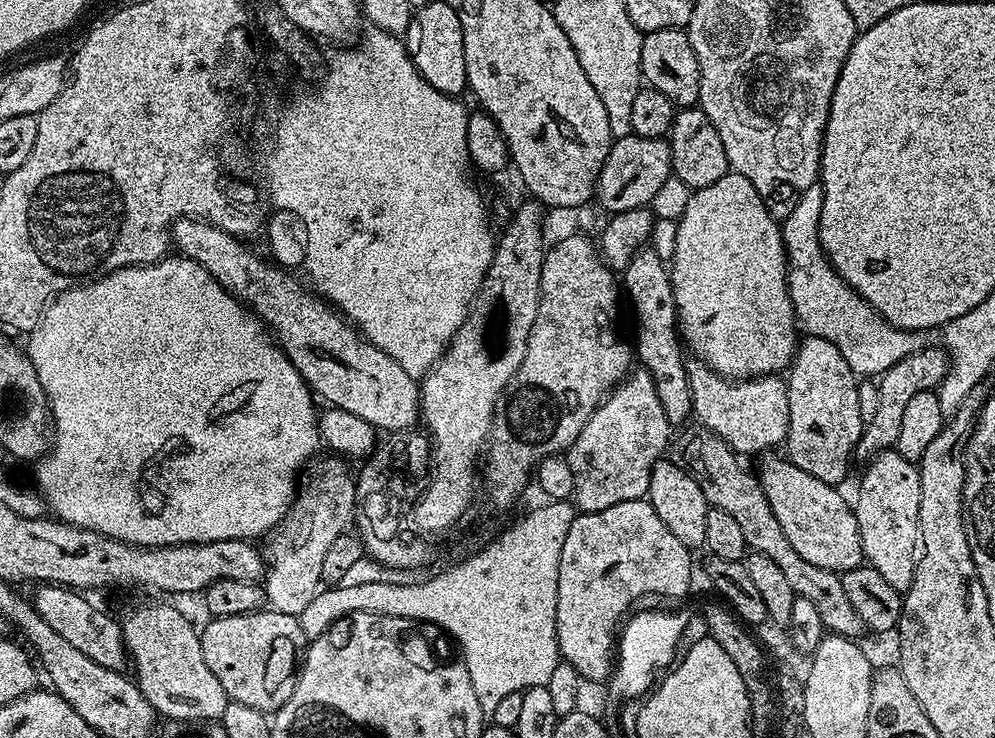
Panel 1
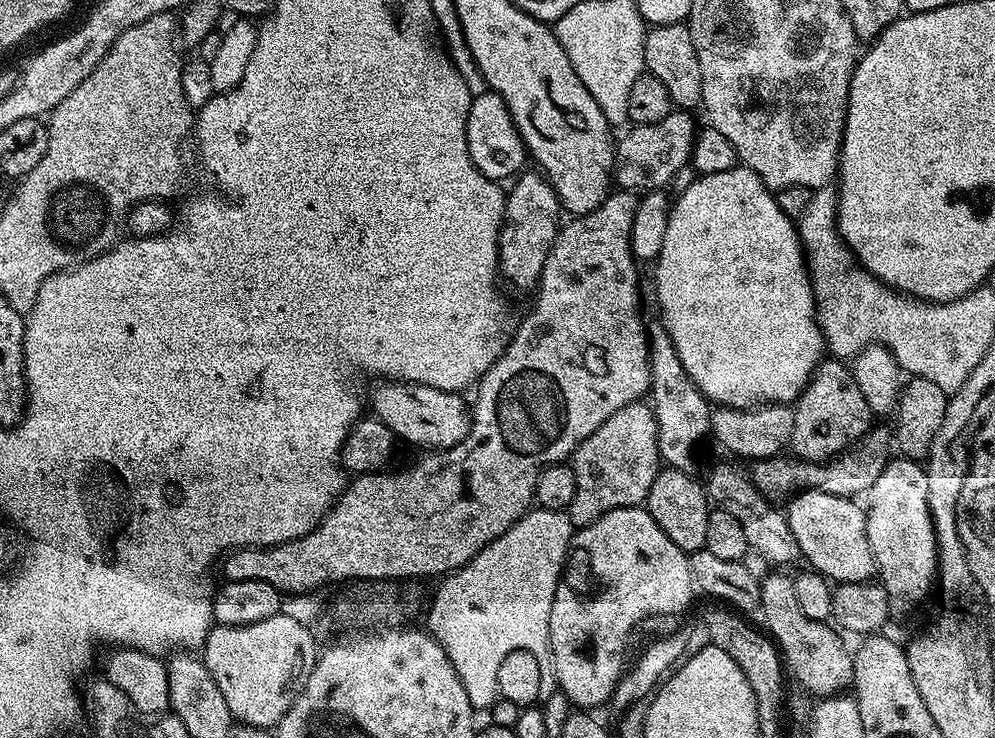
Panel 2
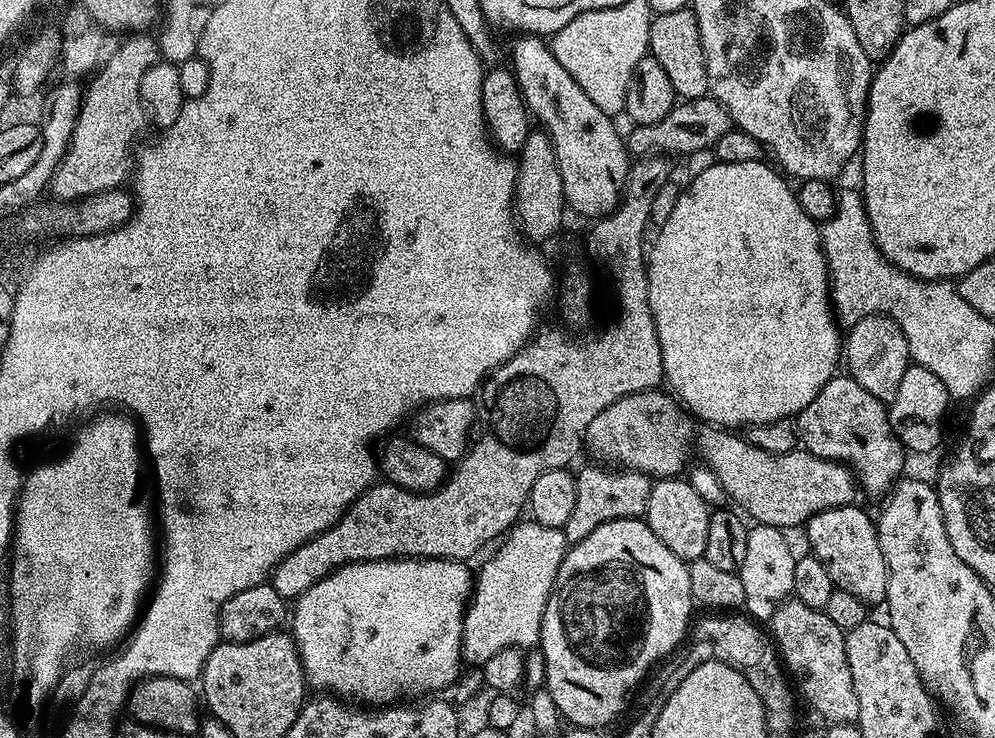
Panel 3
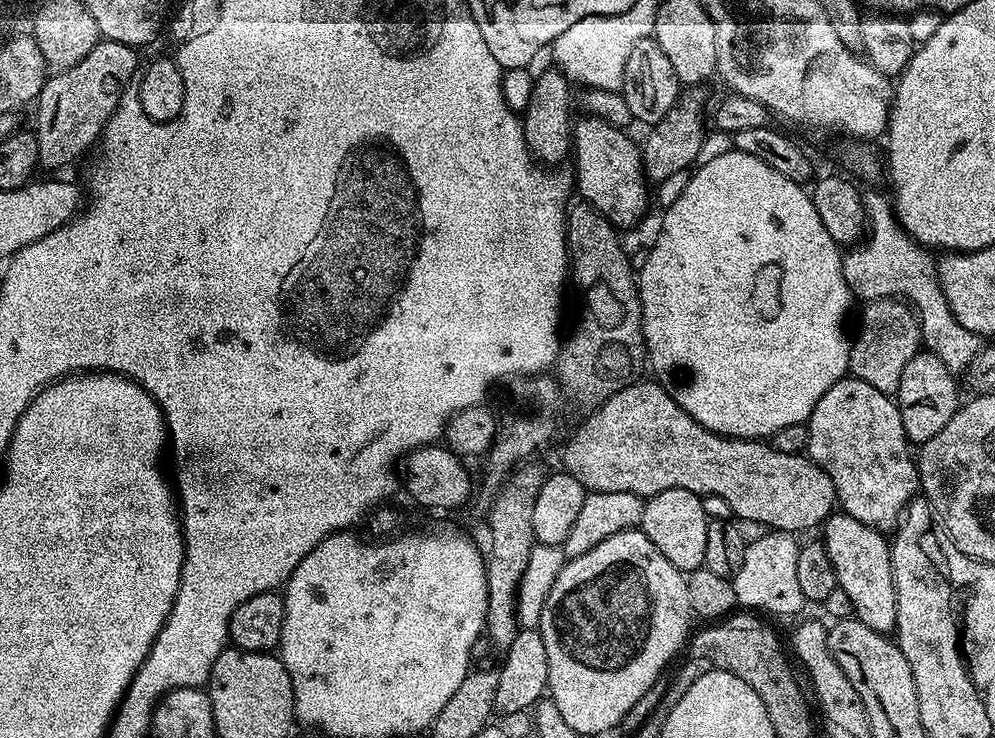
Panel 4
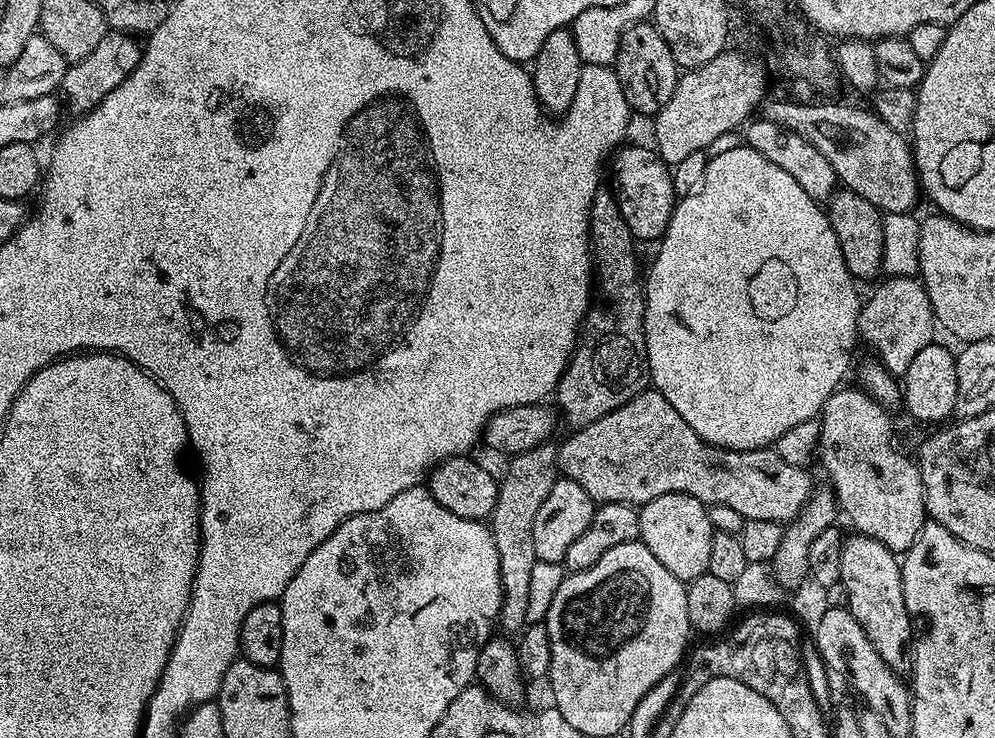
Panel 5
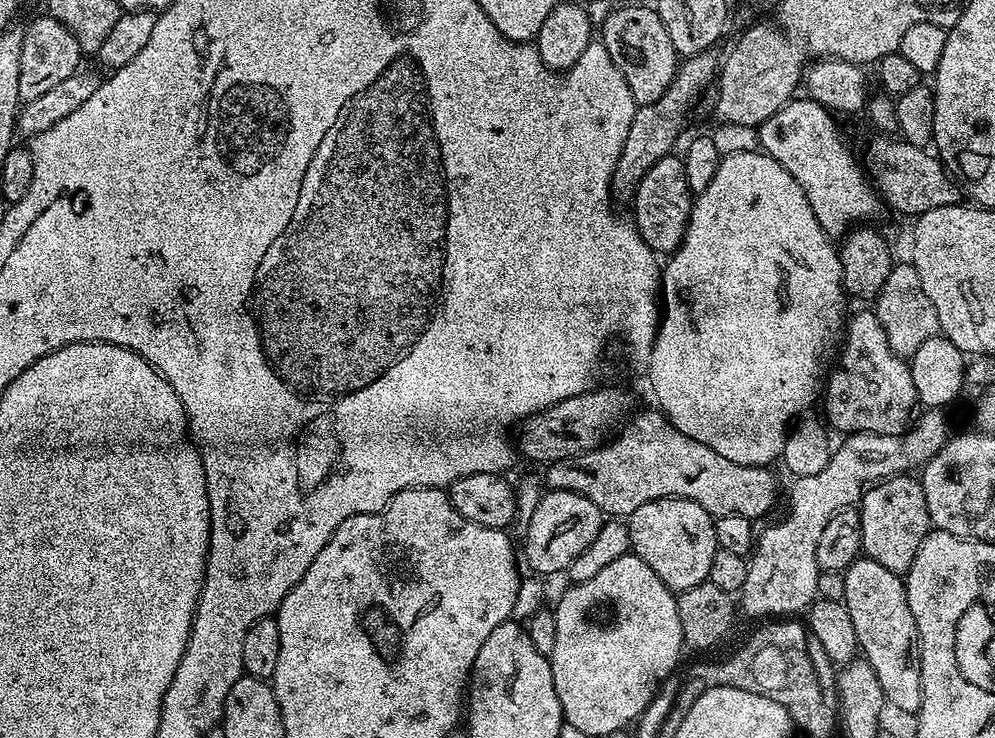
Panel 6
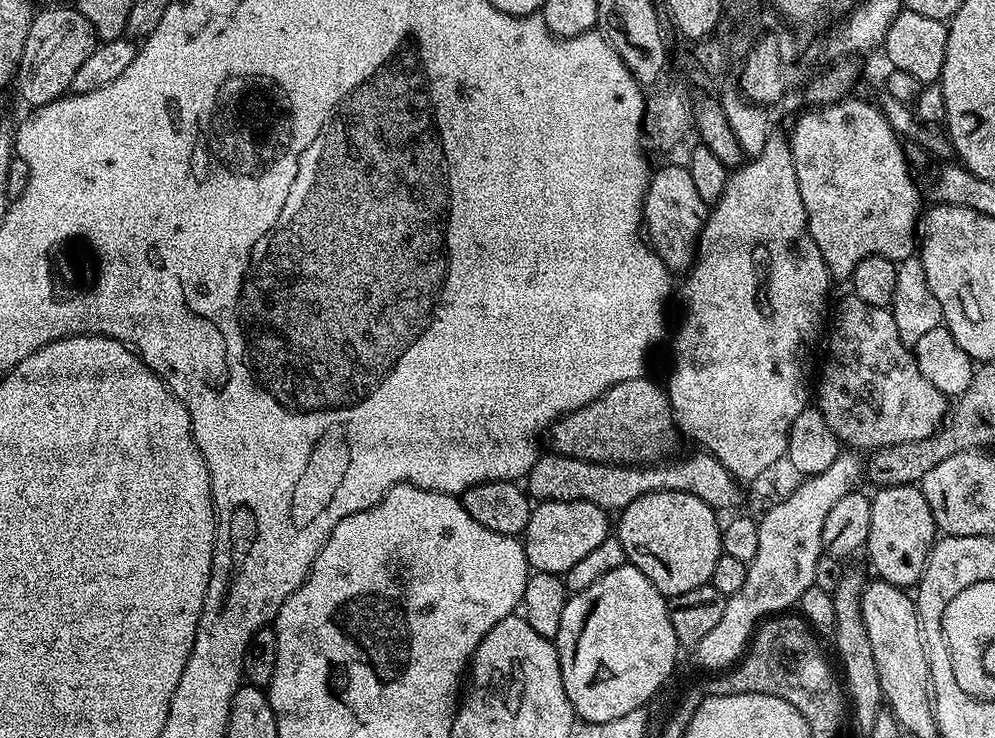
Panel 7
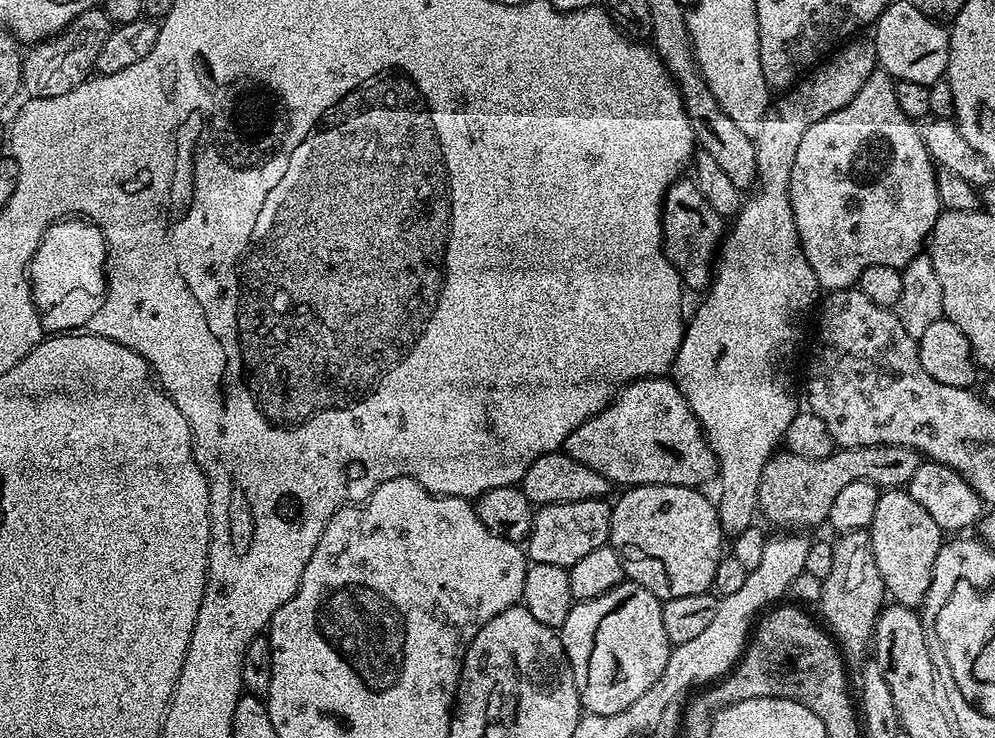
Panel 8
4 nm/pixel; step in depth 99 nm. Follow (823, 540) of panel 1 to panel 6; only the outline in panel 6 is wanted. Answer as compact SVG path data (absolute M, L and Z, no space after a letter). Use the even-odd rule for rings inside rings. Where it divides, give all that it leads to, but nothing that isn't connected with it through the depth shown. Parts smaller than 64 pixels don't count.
M857 558L844 572L846 590L843 604L850 614L850 622L854 622L854 634L863 659L878 674L878 686L882 686L882 694L889 705L892 704L900 712L919 713L922 702L922 670L920 669L920 642L916 635L914 614L910 614L908 590L901 573L886 570L886 566L878 566L878 562L867 558Z

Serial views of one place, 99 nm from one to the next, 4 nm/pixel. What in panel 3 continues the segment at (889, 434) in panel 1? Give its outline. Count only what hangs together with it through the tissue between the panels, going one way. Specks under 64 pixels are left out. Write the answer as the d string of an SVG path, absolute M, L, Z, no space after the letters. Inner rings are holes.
M716 426L711 429L712 433L704 440L704 460L703 463L722 482L724 495L729 501L733 500L735 507L739 509L745 517L753 516L756 524L776 527L781 530L796 528L807 525L814 514L822 510L831 508L841 508L853 503L857 498L858 481L852 475L852 469L847 464L841 464L839 460L827 460L818 458L814 454L803 450L793 450L782 454L770 454L766 450L758 450L743 435L735 436L735 431L725 430Z

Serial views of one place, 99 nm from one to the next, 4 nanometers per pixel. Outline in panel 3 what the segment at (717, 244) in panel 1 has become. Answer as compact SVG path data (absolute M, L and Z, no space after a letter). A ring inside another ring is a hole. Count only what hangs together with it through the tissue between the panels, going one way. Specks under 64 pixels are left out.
M764 160L729 164L715 162L709 169L691 177L687 182L688 188L686 184L680 193L678 203L674 205L674 211L670 213L670 218L666 218L666 222L659 225L657 232L660 233L653 244L651 241L650 251L646 256L648 301L658 342L662 346L662 366L664 380L669 384L667 387L679 397L683 407L693 417L701 416L702 419L709 420L709 425L712 426L755 426L795 417L806 406L810 406L818 390L822 390L822 386L826 386L826 382L830 382L832 377L837 375L836 363L841 363L842 360L842 332L839 332L841 329L834 319L828 264L824 260L824 250L820 247L820 228L817 221L811 220L804 213L793 185L788 185L789 181L771 163Z

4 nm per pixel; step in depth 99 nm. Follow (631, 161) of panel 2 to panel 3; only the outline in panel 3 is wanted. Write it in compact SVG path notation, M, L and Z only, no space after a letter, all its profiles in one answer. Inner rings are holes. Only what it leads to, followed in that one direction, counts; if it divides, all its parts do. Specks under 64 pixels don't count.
M712 95L703 96L702 98L692 99L681 101L677 103L675 107L672 108L670 114L666 116L666 118L660 120L658 123L650 123L650 124L638 124L635 125L631 130L632 132L627 133L625 144L628 147L628 151L631 155L634 155L638 158L647 158L652 155L663 155L663 156L671 156L670 154L681 154L681 156L687 156L692 154L694 151L698 151L700 149L712 148L718 142L718 138L722 138L722 134L726 134L727 132L733 131L734 125L732 123L732 119L730 118L730 114L726 111L723 106L717 102L717 100Z

